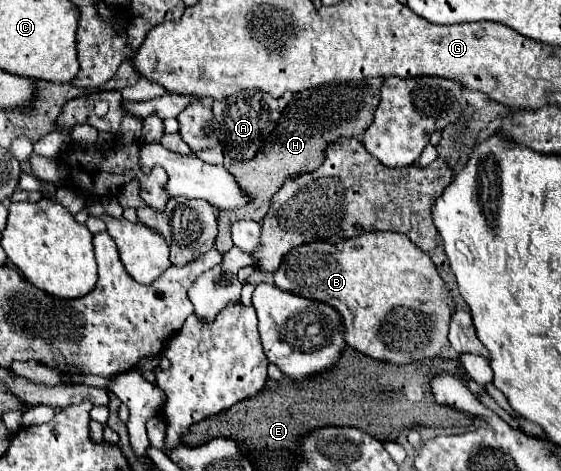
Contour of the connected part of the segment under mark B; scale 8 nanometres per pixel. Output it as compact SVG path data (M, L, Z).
M377 231L347 239L337 245L329 245L323 241L301 245L297 247L297 251L285 255L281 267L275 273L275 285L283 291L333 305L343 317L347 345L369 357L397 365L409 365L415 361L439 357L441 349L449 343L449 317L453 317L455 299L443 277L437 273L431 257L423 253L407 235Z

